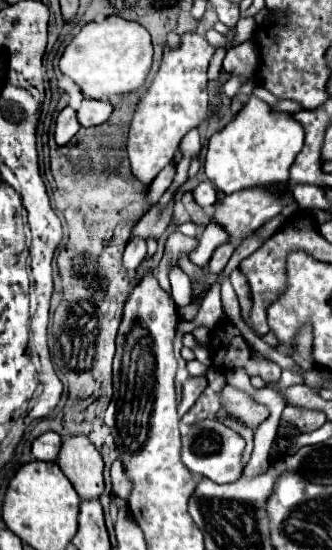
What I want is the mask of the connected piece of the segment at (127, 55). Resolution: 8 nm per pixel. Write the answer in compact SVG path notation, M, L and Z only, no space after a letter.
M109 16L103 22L85 24L79 34L67 44L59 68L67 74L83 92L85 98L109 98L109 94L125 94L137 90L151 68L153 46L149 32L137 24L119 16Z

